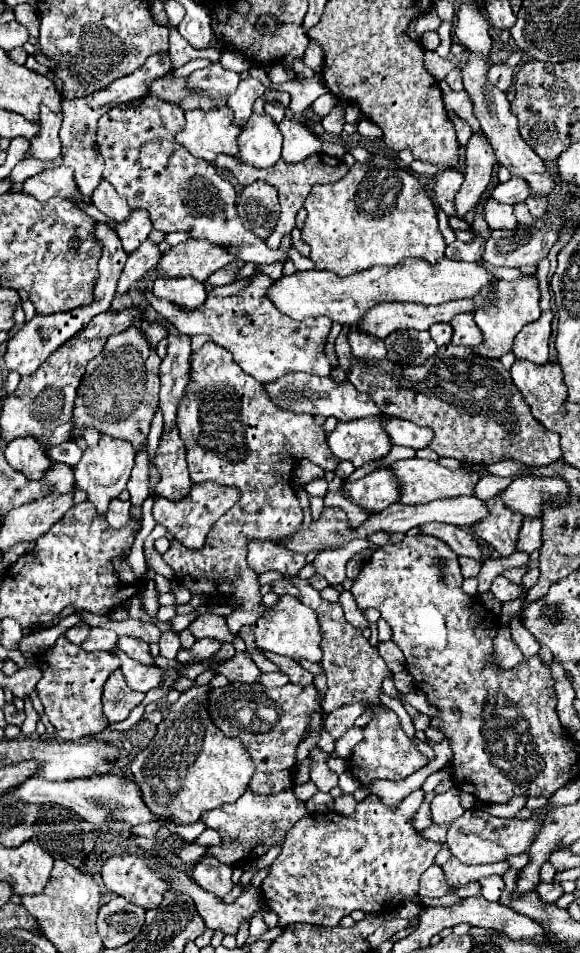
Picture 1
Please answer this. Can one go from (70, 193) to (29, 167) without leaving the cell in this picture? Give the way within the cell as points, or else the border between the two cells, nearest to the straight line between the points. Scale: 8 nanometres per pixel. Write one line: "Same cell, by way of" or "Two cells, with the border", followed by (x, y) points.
Two cells, with the border (24, 183), (28, 178), (31, 178), (32, 176), (37, 176), (38, 174), (44, 172), (44, 170), (63, 165)

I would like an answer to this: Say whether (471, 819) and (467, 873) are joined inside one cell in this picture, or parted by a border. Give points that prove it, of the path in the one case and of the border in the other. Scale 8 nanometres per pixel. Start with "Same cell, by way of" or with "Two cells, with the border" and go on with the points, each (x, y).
Two cells, with the border (451, 855), (456, 856), (456, 858), (460, 860), (460, 862), (469, 865), (484, 865), (501, 862), (502, 860), (506, 861)

